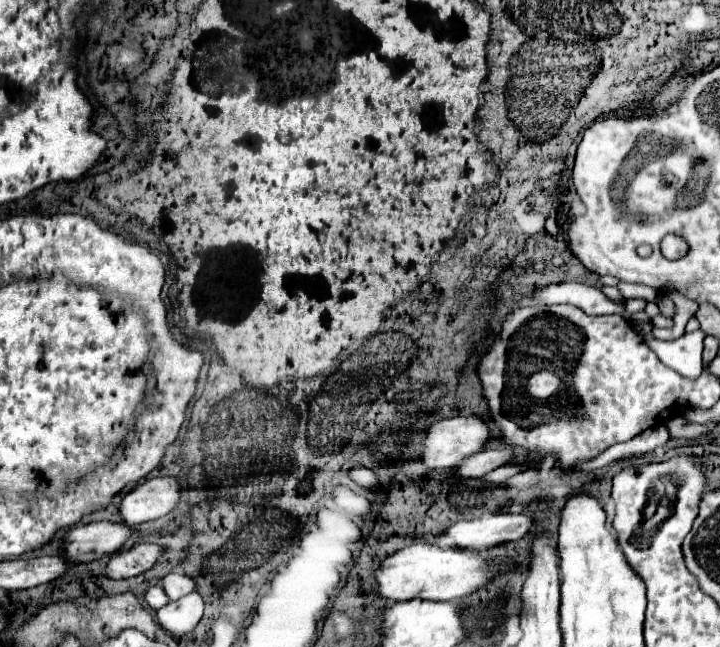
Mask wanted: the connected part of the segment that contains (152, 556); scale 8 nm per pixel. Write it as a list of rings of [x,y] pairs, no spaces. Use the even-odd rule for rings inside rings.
[[[134,543],[132,547],[118,551],[108,557],[106,577],[110,579],[126,579],[134,577],[146,569],[150,569],[158,557],[164,553],[162,547],[150,543]]]

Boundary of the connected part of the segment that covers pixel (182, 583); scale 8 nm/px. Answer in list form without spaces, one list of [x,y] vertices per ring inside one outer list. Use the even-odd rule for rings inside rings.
[[[168,573],[168,575],[164,575],[164,577],[158,581],[158,585],[166,591],[166,595],[168,595],[170,601],[176,601],[176,599],[180,599],[182,595],[194,591],[192,579],[188,579],[186,575],[180,575],[180,573]]]

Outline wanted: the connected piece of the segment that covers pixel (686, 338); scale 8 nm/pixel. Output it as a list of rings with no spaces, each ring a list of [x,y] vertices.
[[[632,319],[632,329],[642,341],[658,355],[658,359],[680,373],[686,379],[698,379],[702,373],[702,353],[704,331],[698,329],[694,333],[684,333],[680,339],[662,341],[652,335],[650,321],[636,321]]]

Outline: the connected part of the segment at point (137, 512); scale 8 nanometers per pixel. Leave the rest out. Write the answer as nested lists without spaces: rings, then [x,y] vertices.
[[[154,477],[136,485],[122,497],[120,517],[128,525],[152,521],[168,515],[180,497],[180,485],[172,477]]]

